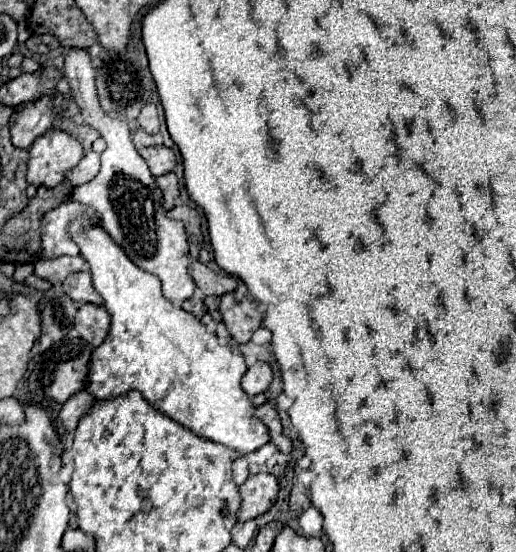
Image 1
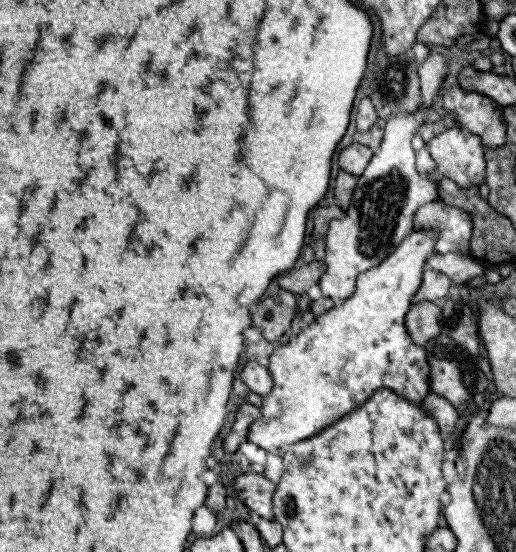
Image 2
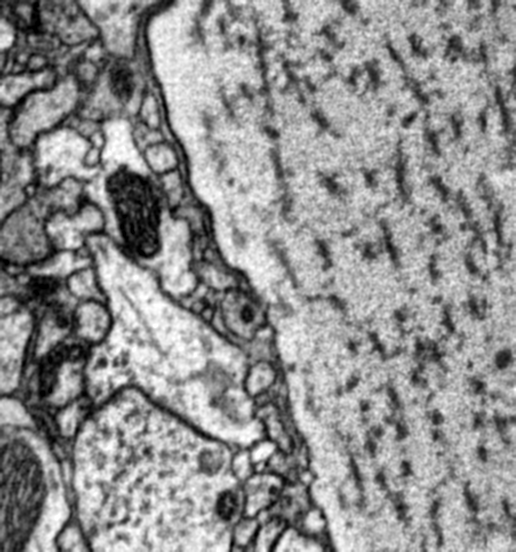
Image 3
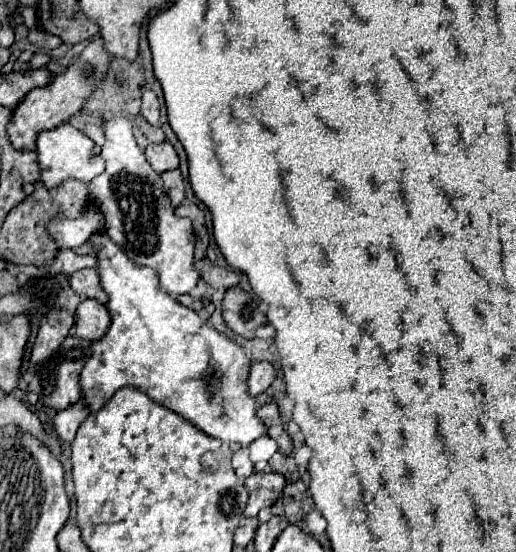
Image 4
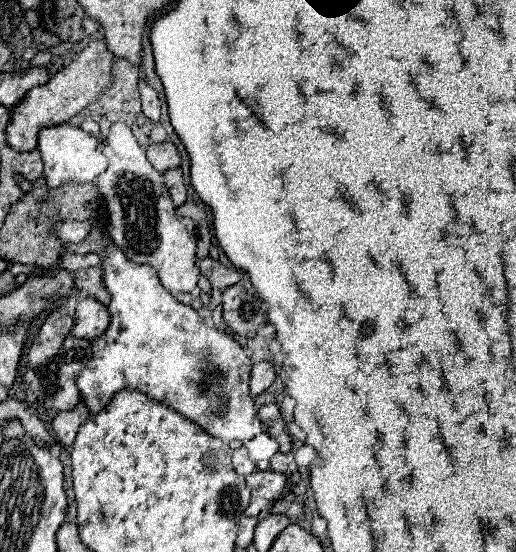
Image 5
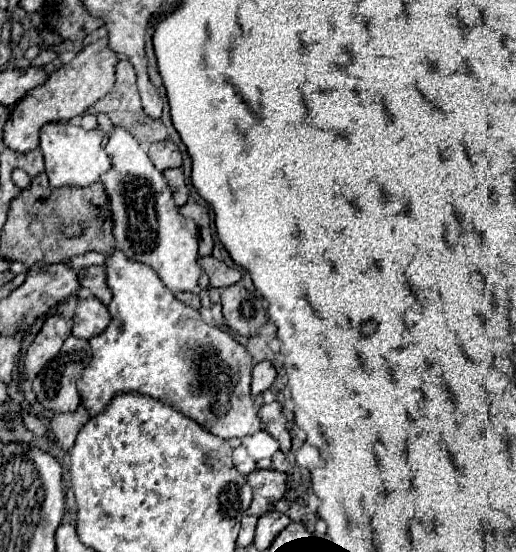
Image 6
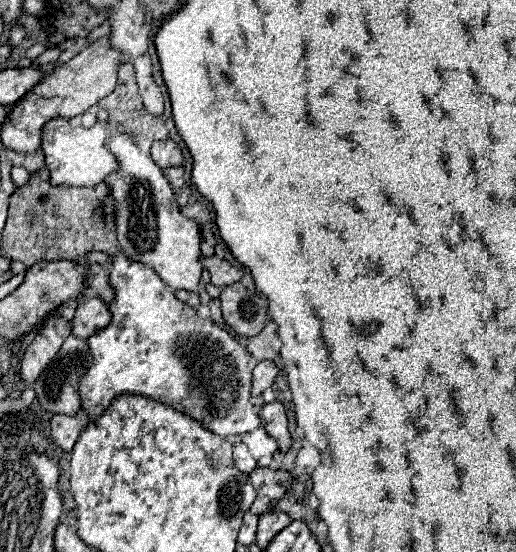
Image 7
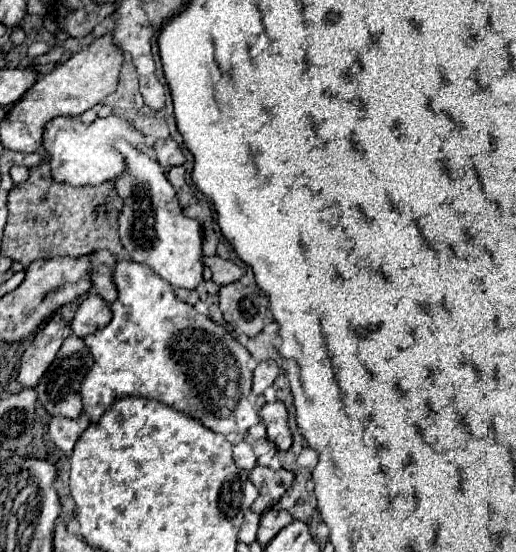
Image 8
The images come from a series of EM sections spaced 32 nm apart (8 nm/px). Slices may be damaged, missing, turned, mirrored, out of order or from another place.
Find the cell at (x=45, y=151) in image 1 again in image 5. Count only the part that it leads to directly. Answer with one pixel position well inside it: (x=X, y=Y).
(x=70, y=155)

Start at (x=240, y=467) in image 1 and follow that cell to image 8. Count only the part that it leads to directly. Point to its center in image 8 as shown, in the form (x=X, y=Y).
(x=244, y=458)

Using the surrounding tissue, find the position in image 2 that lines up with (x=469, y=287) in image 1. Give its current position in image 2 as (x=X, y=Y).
(x=46, y=287)

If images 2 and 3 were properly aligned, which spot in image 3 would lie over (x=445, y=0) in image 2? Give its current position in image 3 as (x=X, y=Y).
(x=70, y=0)

